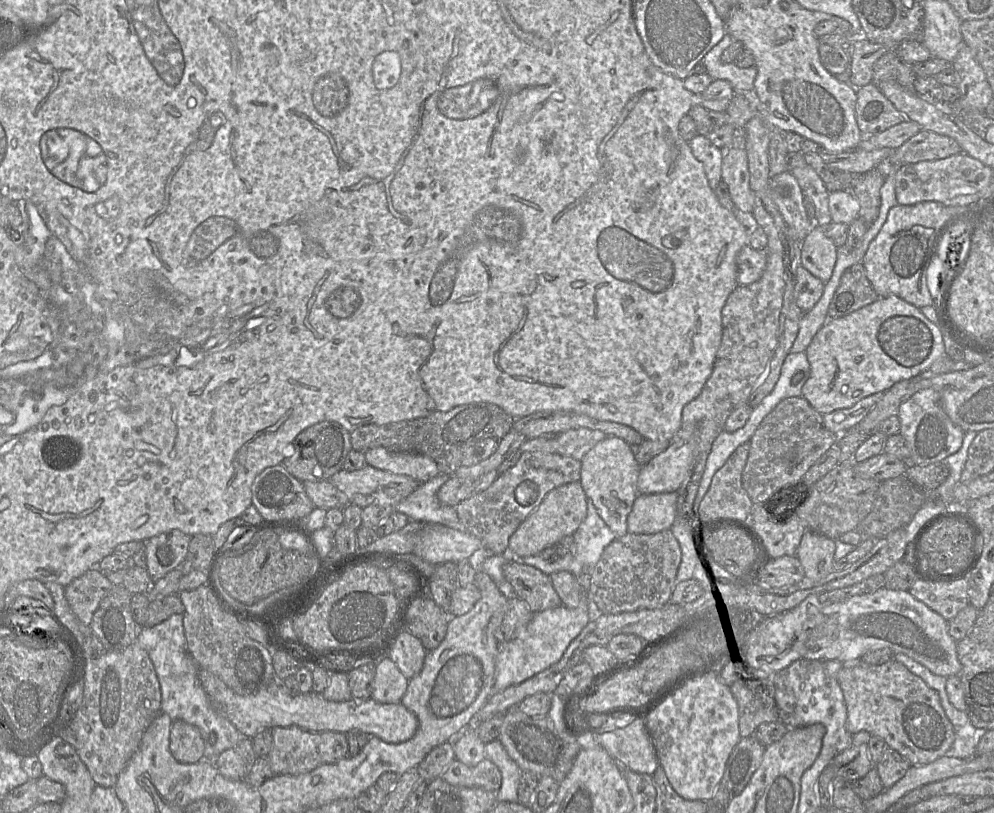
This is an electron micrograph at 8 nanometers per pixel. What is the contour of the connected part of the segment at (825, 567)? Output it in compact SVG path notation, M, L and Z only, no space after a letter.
M812 530L805 531L796 556L804 567L806 577L813 581L820 581L834 572L833 564L835 561L836 541L825 535L819 534Z

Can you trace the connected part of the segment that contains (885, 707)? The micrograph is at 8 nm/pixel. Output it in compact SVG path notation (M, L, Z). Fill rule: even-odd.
M894 659L881 665L869 665L862 660L842 663L837 680L847 707L846 727L851 734L867 731L871 736L881 737L887 747L899 752L911 766L929 764L950 752L955 739L953 726L941 706L938 693L920 677Z

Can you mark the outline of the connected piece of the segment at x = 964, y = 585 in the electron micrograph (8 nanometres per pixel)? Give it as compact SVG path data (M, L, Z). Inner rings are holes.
M917 577L909 592L947 621L970 604L967 577L951 582L925 581Z

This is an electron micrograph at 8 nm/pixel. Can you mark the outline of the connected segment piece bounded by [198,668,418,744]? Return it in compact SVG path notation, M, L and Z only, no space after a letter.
M198 670L198 678L216 709L220 711L242 734L252 738L259 731L275 727L296 726L310 732L358 731L375 736L386 743L398 744L411 739L418 729L418 719L414 713L399 703L383 704L373 700L350 699L345 702L326 700L322 693L313 691L291 695L281 681L275 679L259 691L241 695L229 688L218 676L205 670Z

